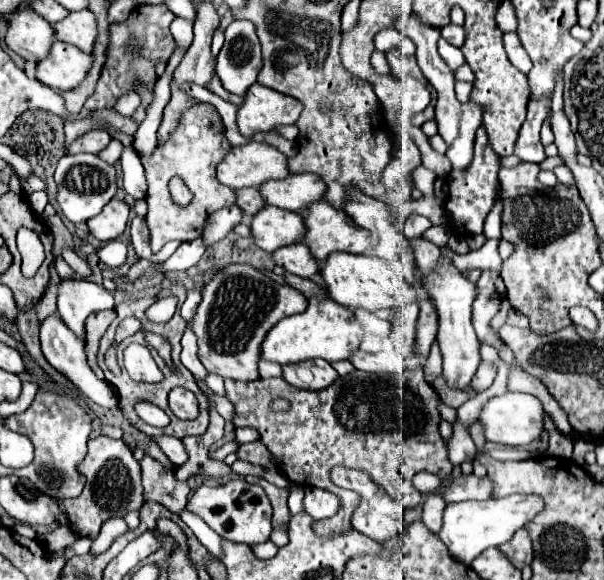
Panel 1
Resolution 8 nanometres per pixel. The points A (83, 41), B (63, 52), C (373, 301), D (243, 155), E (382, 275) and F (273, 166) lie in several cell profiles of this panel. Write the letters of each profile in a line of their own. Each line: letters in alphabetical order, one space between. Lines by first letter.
A
B
C E
D F

